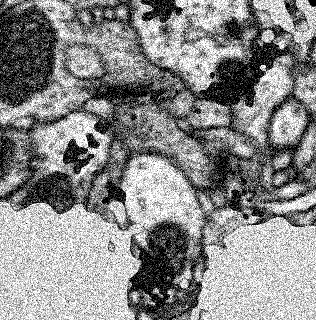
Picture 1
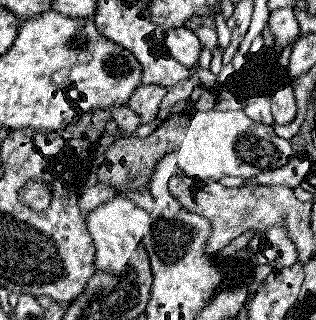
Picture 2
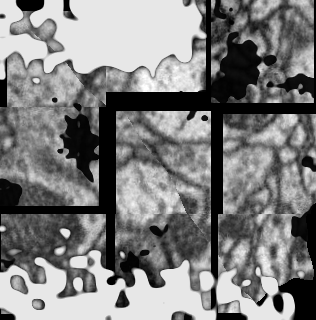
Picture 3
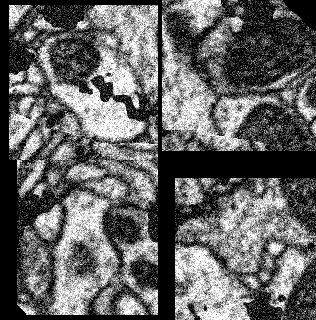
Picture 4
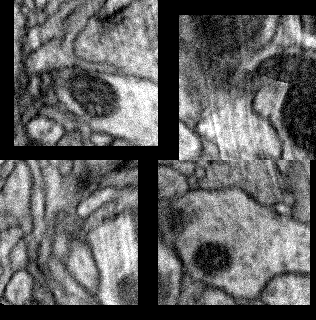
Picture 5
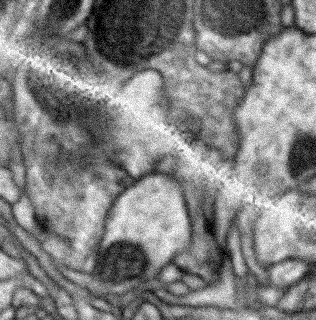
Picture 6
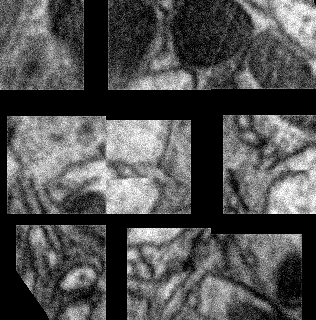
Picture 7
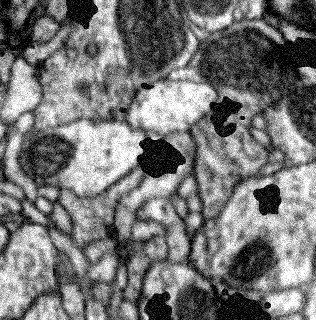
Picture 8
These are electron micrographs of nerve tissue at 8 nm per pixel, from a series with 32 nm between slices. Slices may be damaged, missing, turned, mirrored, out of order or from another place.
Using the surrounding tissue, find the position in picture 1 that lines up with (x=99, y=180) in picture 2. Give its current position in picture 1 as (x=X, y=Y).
(x=121, y=106)

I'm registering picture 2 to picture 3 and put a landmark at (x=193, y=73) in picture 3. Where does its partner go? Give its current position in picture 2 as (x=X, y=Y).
(x=222, y=132)

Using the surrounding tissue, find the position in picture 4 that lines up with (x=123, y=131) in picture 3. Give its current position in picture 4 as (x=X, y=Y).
(x=192, y=187)

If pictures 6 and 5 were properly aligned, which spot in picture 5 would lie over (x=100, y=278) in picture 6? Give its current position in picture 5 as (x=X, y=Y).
(x=71, y=76)

